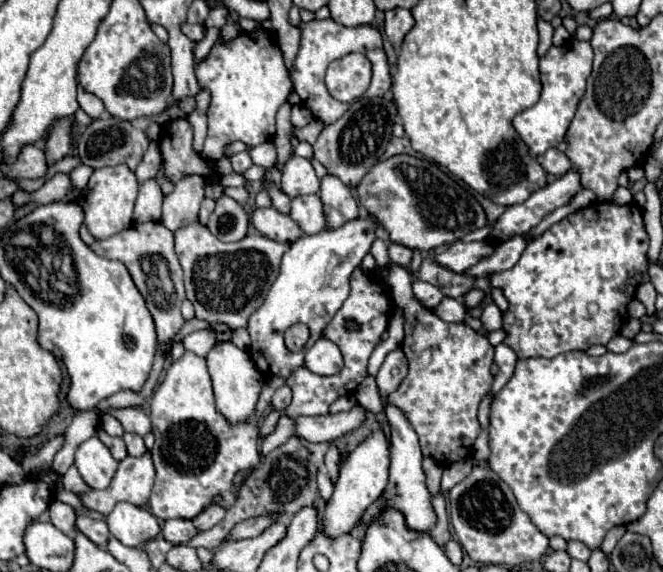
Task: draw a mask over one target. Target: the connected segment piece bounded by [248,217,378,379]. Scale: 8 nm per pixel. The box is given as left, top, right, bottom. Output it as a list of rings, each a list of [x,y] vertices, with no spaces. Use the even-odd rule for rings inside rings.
[[[372,217],[354,219],[334,231],[324,229],[318,235],[302,235],[290,245],[282,257],[278,277],[262,301],[262,307],[258,307],[258,311],[254,311],[248,319],[248,333],[252,337],[248,353],[260,373],[270,369],[270,377],[288,379],[290,371],[304,365],[306,351],[322,337],[322,331],[336,315],[338,307],[346,301],[346,295],[350,293],[348,279],[376,239],[376,227],[378,225]],[[300,321],[310,327],[310,339],[302,351],[288,353],[284,345],[284,331]]]

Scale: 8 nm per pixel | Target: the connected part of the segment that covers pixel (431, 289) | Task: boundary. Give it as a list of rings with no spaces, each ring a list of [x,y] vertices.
[[[416,279],[414,283],[412,283],[412,289],[414,289],[414,297],[424,305],[424,307],[436,307],[440,301],[442,301],[442,293],[440,293],[440,289],[438,287],[434,287],[434,285],[430,285],[430,283],[426,283],[426,281],[420,281],[420,279]]]

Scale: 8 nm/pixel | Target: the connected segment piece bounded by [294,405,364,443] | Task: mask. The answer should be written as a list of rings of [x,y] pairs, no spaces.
[[[354,407],[350,413],[336,413],[324,417],[298,417],[294,419],[294,429],[300,439],[320,443],[334,441],[348,431],[356,429],[364,421],[364,407]]]

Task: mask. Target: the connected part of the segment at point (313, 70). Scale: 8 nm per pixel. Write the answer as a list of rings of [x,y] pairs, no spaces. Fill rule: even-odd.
[[[314,19],[310,23],[300,23],[300,27],[302,27],[300,51],[298,51],[294,71],[290,73],[290,77],[294,83],[294,91],[300,95],[302,103],[312,111],[312,115],[316,119],[320,119],[328,125],[328,123],[338,121],[349,109],[348,103],[342,103],[328,93],[326,83],[324,83],[328,63],[340,55],[346,55],[350,51],[360,51],[370,59],[372,83],[368,87],[368,97],[382,97],[392,87],[392,79],[388,73],[388,61],[386,61],[386,55],[382,49],[382,35],[374,25],[370,25],[370,27],[342,27],[334,19],[324,19],[324,21]]]

